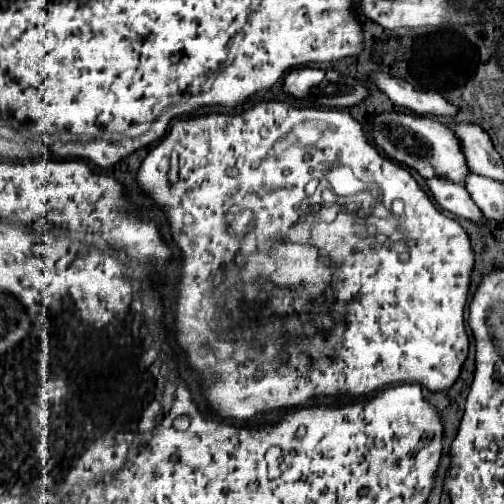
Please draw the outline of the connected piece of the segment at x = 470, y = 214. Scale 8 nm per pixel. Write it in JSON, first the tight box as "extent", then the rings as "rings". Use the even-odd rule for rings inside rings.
{"extent":[427,176,485,224],"rings":[[[433,176],[427,180],[427,186],[443,210],[447,210],[459,218],[469,218],[477,224],[485,222],[481,210],[475,206],[475,202],[467,194],[467,190],[463,186],[457,186],[457,182],[441,178],[441,176]]]}

